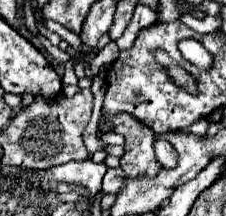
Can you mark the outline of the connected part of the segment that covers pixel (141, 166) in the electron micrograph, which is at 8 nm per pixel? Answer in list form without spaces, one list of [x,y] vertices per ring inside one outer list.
[[[118,114],[108,118],[106,132],[116,132],[124,136],[124,156],[120,158],[120,168],[126,176],[154,176],[162,166],[154,154],[154,132],[142,122],[136,122],[130,114]]]

